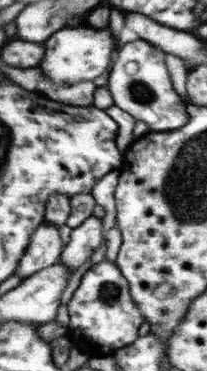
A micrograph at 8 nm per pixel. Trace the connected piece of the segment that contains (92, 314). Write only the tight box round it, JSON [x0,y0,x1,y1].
[68,259,145,355]

